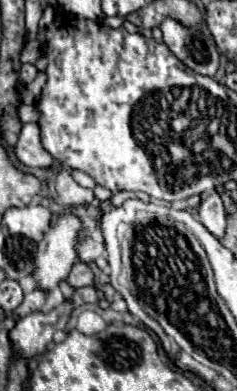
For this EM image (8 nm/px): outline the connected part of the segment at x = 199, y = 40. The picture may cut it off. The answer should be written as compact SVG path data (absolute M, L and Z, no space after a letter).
M164 21L160 25L168 49L194 73L214 77L218 71L218 49L204 23L188 29L178 21Z

